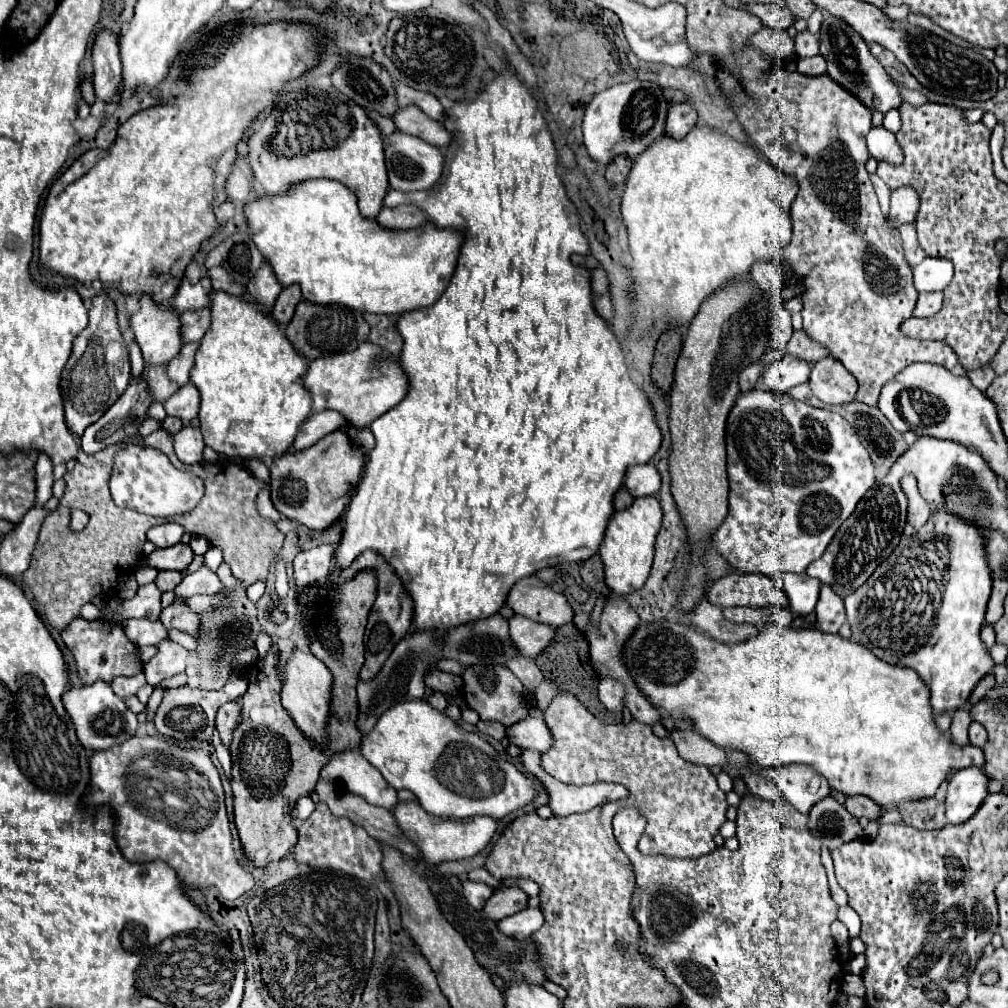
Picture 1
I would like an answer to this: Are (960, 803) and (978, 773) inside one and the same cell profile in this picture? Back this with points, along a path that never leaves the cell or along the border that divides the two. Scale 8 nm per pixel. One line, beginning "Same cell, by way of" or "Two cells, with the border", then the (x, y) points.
Same cell, by way of (963, 797)

